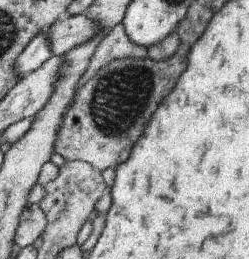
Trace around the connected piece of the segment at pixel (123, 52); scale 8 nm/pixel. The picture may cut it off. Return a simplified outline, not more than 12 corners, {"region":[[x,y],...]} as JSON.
{"region":[[116,24],[97,45],[76,90],[110,60],[142,59],[146,48],[132,43]]}

